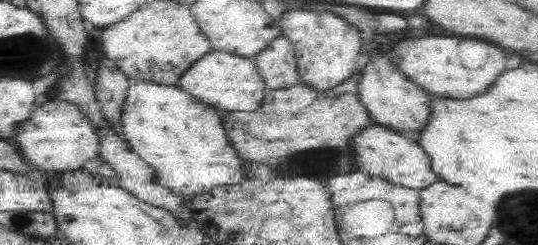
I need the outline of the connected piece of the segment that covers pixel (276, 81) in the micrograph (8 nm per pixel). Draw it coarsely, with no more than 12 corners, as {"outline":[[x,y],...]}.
{"outline":[[285,35],[255,54],[265,90],[297,84],[294,46]]}

